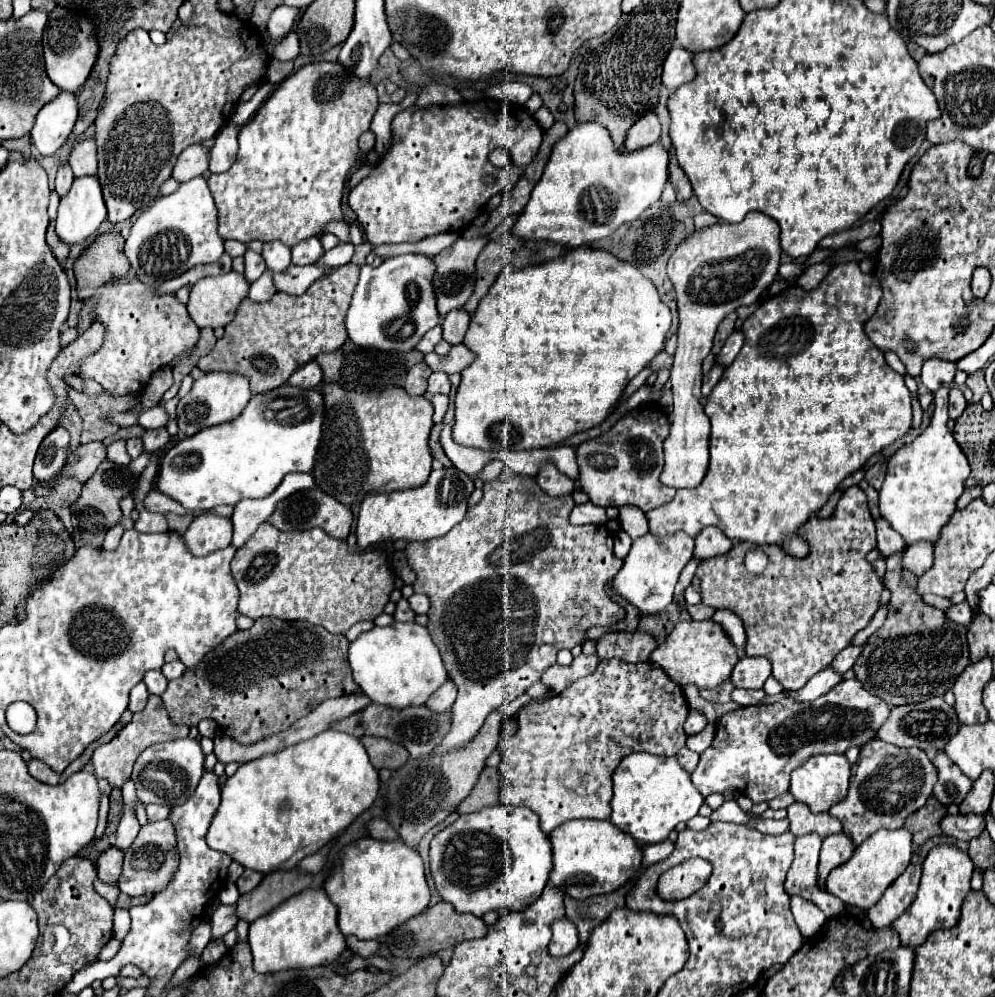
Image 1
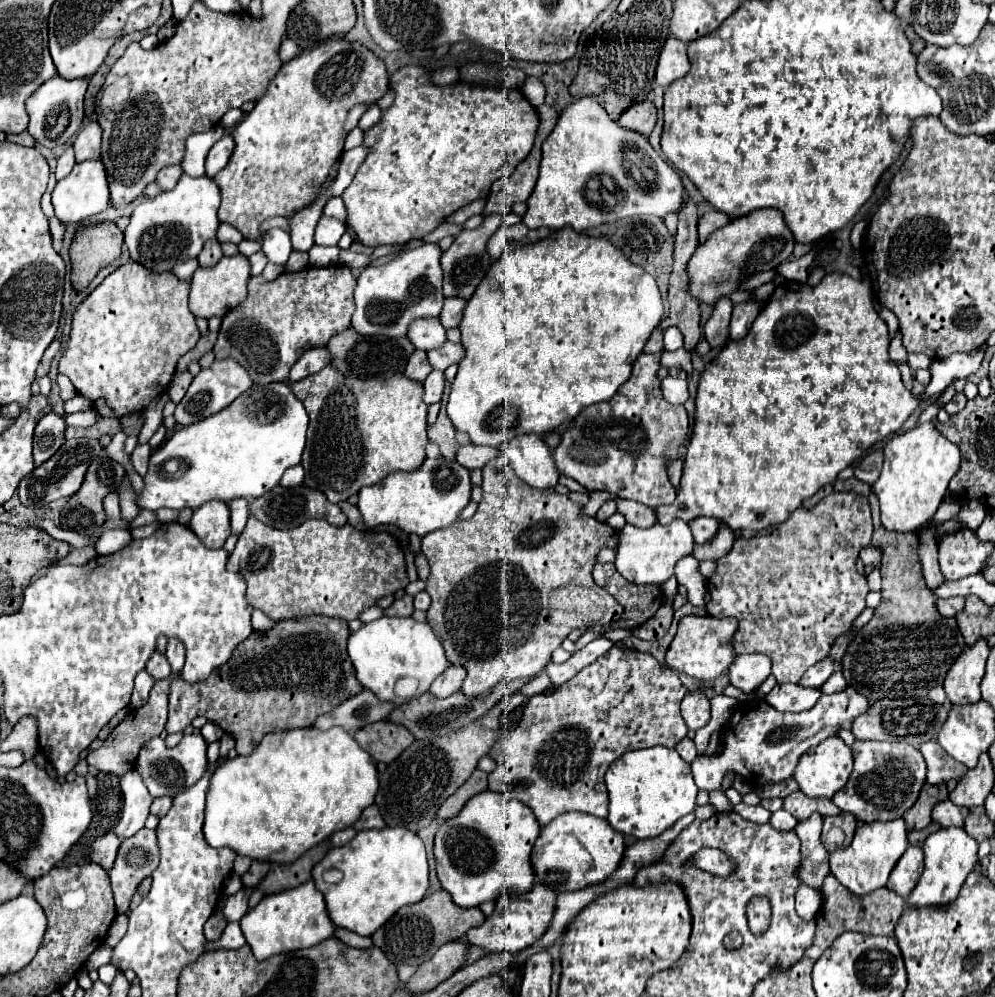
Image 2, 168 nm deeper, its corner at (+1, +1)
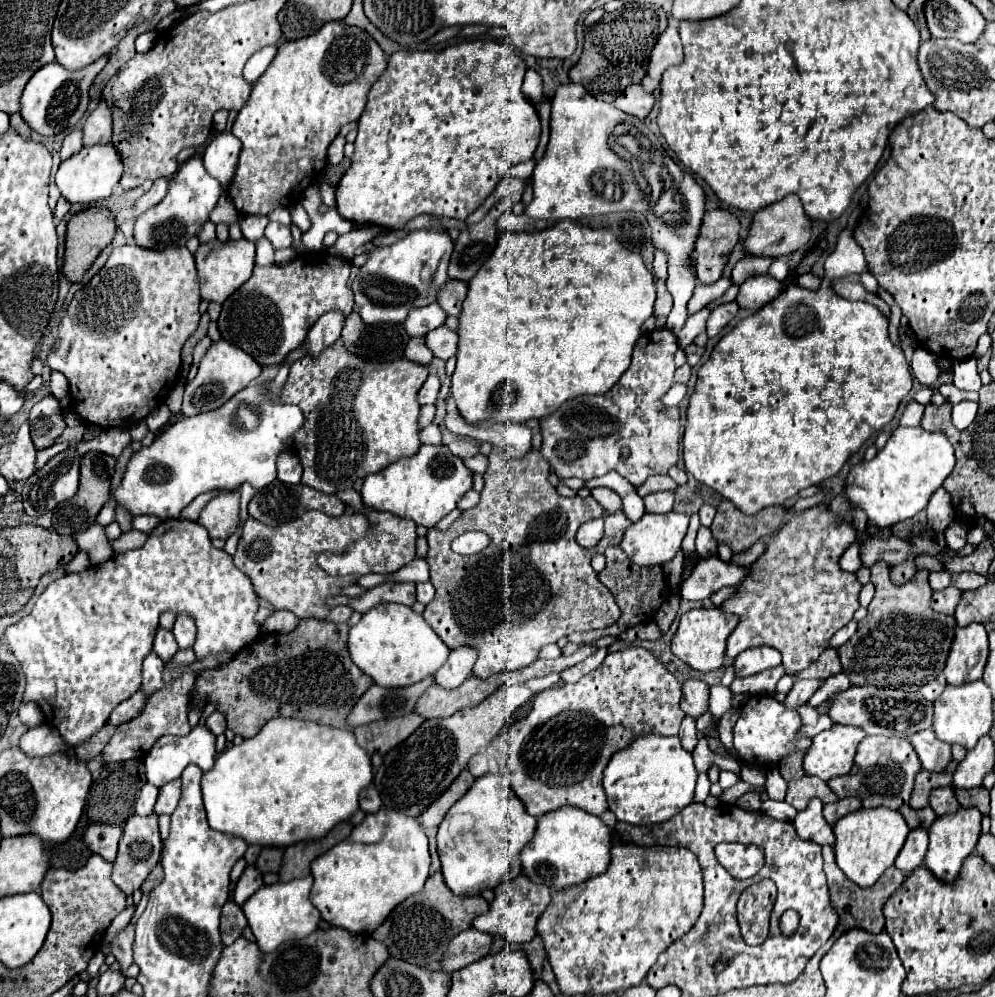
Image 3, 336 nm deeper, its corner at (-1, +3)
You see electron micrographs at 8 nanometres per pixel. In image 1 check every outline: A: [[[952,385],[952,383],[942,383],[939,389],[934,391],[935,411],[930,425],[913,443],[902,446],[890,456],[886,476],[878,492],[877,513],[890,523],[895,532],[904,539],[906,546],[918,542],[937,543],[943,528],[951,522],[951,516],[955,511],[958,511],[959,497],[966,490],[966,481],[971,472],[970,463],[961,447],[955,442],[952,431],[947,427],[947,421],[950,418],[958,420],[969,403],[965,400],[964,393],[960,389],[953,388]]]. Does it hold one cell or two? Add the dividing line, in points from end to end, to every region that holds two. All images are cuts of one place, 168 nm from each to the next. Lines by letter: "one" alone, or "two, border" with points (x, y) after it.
A: two, border (952, 387), (947, 395), (947, 414), (949, 418)

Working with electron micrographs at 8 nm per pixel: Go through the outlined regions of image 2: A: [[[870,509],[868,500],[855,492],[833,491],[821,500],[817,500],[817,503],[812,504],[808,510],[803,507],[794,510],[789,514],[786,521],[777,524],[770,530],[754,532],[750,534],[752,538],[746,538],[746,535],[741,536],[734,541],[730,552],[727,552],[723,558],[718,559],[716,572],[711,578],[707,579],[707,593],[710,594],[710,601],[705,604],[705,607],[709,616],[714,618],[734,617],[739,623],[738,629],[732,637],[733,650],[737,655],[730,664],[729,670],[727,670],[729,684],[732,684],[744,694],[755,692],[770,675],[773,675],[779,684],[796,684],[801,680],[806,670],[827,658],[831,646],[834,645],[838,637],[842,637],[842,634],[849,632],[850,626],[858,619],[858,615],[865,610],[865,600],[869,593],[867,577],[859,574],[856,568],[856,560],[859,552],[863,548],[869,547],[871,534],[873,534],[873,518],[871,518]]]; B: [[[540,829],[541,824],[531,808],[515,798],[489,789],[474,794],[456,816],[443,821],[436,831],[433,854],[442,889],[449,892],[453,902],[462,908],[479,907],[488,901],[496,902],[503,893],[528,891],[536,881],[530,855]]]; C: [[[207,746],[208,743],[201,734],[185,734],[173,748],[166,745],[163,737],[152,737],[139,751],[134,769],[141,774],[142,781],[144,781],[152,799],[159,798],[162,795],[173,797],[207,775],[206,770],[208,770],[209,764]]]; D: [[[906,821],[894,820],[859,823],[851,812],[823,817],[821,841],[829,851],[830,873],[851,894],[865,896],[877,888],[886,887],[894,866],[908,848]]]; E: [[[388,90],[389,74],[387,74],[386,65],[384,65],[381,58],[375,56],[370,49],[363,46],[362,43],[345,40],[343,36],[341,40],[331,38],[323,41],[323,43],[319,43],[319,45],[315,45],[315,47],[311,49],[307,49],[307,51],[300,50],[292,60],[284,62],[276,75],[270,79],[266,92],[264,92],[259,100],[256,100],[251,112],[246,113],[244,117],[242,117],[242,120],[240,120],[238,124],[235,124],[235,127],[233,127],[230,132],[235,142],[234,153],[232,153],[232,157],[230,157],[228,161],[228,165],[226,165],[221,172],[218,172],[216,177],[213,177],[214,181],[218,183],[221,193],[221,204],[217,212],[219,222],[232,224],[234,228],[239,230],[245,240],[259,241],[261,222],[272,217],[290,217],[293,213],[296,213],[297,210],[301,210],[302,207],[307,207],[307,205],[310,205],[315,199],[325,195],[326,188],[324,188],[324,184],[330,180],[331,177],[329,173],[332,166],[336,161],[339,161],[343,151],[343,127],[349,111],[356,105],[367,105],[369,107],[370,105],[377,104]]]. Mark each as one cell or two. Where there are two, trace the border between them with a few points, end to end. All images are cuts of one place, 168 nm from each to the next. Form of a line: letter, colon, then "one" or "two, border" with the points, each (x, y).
A: two, border (737, 655), (745, 652), (764, 653), (770, 660), (771, 674)
B: one
C: one
D: two, border (859, 823), (848, 845), (829, 851)
E: one

